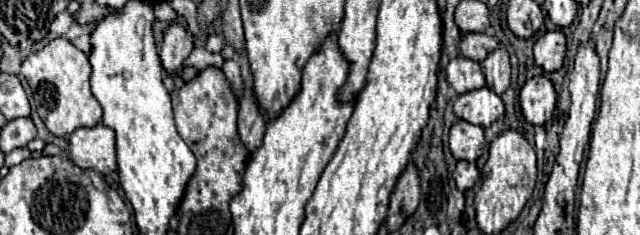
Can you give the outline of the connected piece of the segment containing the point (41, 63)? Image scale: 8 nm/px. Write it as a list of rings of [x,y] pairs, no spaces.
[[[55,38],[39,52],[27,56],[21,74],[27,78],[33,90],[37,114],[51,134],[67,138],[77,128],[93,128],[101,122],[101,106],[89,90],[89,58],[67,38]]]

